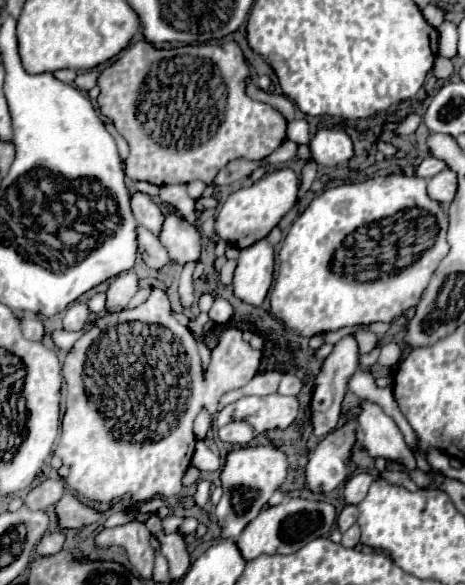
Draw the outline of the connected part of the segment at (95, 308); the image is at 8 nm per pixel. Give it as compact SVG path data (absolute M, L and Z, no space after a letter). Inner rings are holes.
M98 292L98 294L94 294L94 296L90 298L88 306L90 306L90 312L96 314L96 316L98 316L100 312L104 312L104 308L106 308L106 292Z

